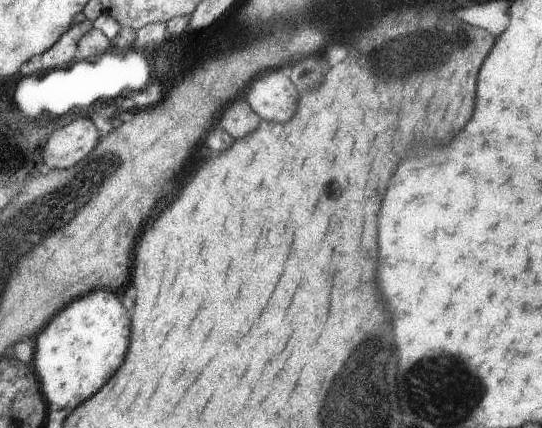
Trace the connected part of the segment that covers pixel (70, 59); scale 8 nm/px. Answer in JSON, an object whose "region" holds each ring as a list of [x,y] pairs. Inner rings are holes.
{"region":[[[84,19],[82,23],[76,23],[76,25],[70,27],[70,30],[66,31],[66,34],[62,35],[62,38],[58,39],[58,42],[50,47],[50,50],[39,57],[42,69],[48,71],[48,69],[66,68],[72,65],[77,60],[77,47],[80,40],[85,38],[91,30],[93,30],[93,22],[88,19]]]}

